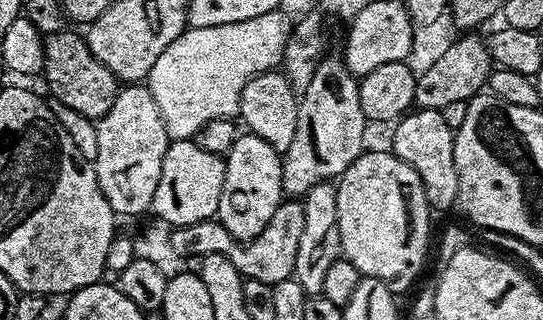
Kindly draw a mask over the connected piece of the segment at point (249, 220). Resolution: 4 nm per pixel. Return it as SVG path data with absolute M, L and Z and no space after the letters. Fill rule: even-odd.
M248 133L238 134L235 145L231 145L228 155L224 156L225 176L223 193L219 197L216 218L238 241L254 239L271 221L275 209L283 201L281 189L282 156L263 137Z

